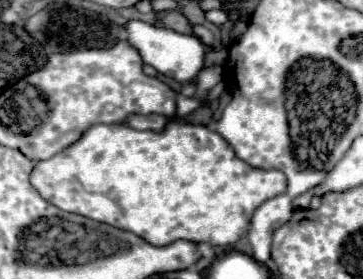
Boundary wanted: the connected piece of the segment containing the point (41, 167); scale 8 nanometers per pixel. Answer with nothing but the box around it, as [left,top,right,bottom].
[31,121,285,245]

